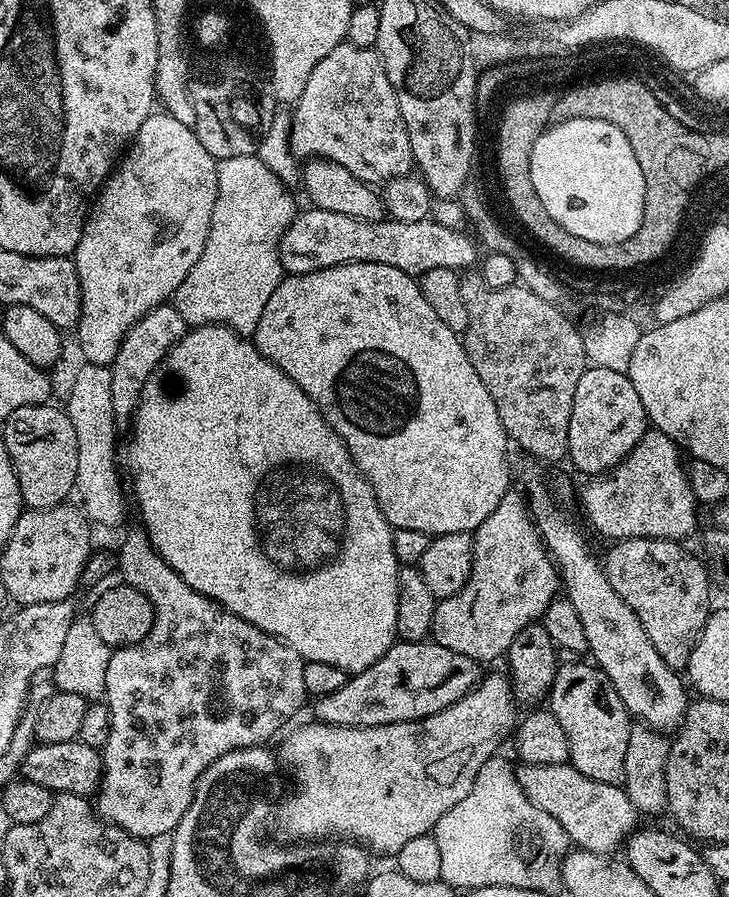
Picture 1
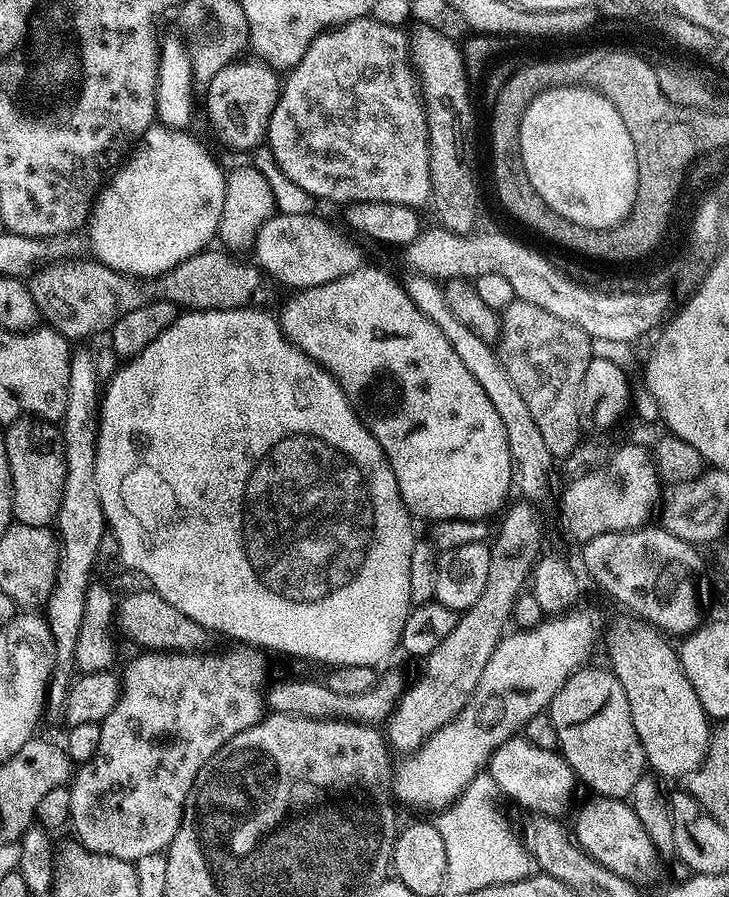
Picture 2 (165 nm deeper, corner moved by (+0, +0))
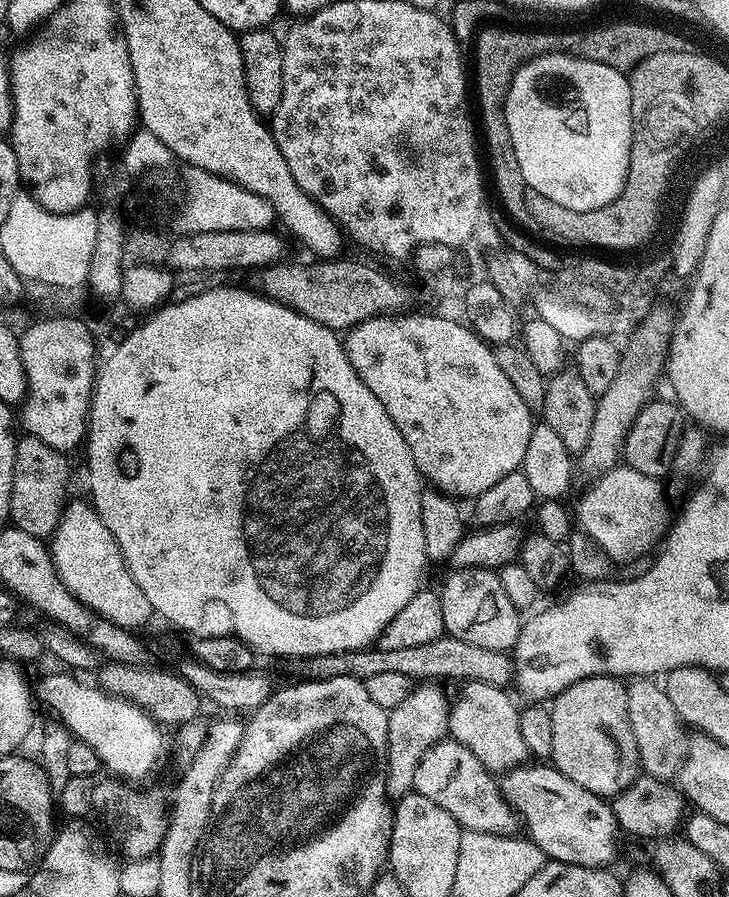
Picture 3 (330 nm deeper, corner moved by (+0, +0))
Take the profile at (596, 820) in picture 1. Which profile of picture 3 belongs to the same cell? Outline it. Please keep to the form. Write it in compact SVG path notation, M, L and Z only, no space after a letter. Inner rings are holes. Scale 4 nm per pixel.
M468 682L463 685L460 701L453 703L448 717L448 731L451 739L457 740L482 766L493 774L503 774L519 768L529 759L522 730L518 730L520 708L507 695L505 689L489 684Z

